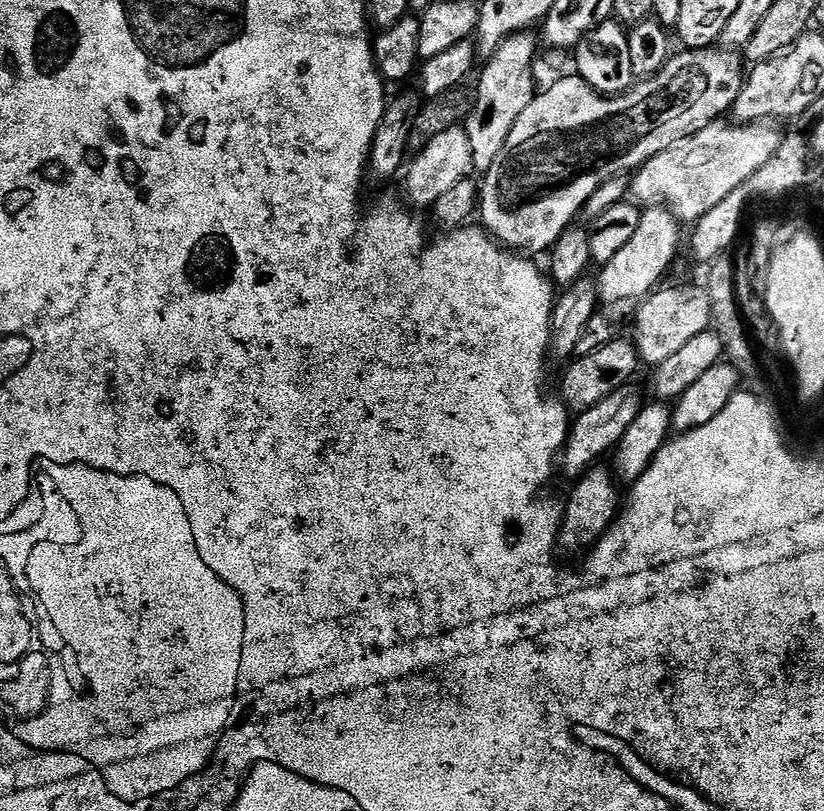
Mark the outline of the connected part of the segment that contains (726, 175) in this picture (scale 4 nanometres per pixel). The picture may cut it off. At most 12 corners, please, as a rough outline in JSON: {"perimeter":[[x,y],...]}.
{"perimeter":[[706,126],[636,169],[630,196],[701,220],[778,150],[772,126]]}

